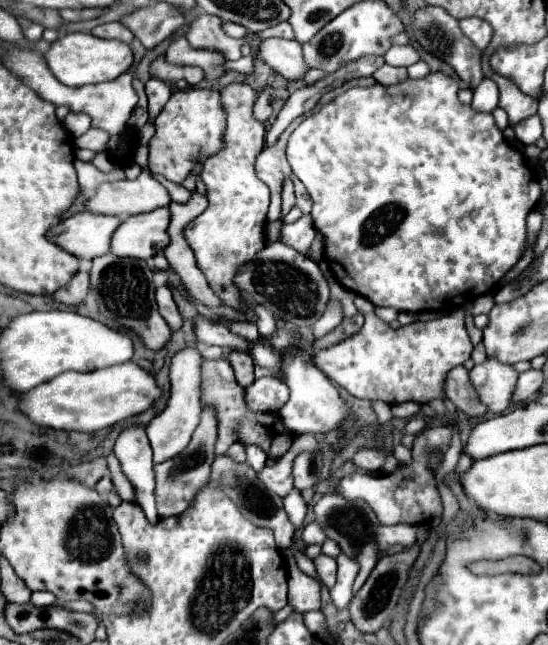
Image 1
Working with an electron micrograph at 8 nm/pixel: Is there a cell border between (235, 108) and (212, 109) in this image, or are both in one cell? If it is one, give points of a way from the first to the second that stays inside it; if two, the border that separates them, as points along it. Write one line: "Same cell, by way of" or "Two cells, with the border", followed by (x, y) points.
Two cells, with the border (202, 166), (205, 160), (220, 152), (224, 145), (223, 137), (227, 126), (227, 114), (221, 101), (219, 89)

